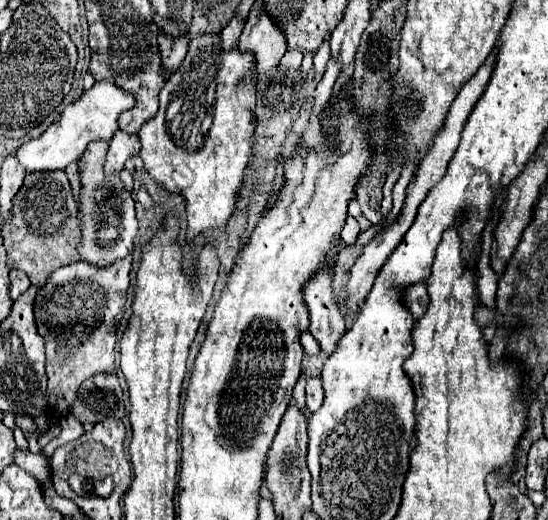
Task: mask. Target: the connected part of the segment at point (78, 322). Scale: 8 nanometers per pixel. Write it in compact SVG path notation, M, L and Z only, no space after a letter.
M126 256L122 260L116 260L108 268L96 268L86 262L76 262L70 266L58 268L54 274L50 274L48 282L38 290L36 300L34 300L34 316L36 316L36 326L40 336L44 338L62 338L62 356L58 352L58 342L52 340L46 342L46 374L48 374L48 386L52 390L48 392L48 410L64 416L68 414L70 406L74 404L74 396L78 386L98 374L98 372L114 372L114 346L116 346L116 328L122 320L124 314L124 304L126 304L126 292L130 286L128 272L132 268L132 258Z

